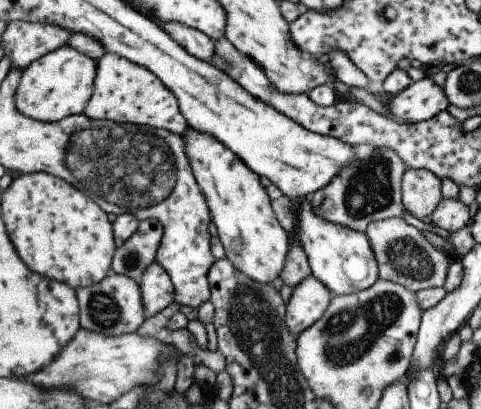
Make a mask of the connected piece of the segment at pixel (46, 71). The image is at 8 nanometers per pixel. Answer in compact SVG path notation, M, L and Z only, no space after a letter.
M69 45L60 47L23 70L16 93L16 104L21 113L44 122L59 122L63 118L82 114L93 97L97 79L97 60L83 55Z

